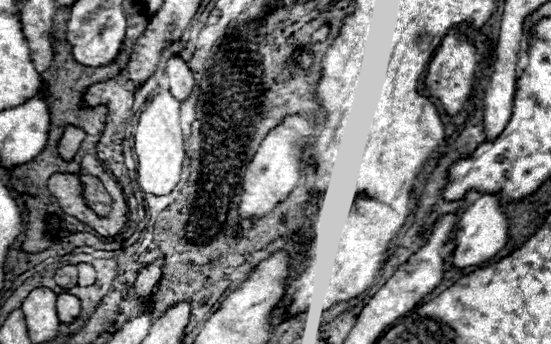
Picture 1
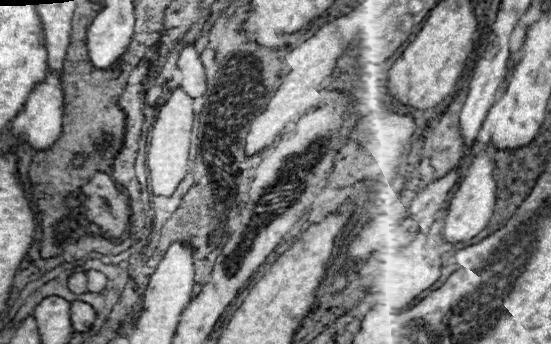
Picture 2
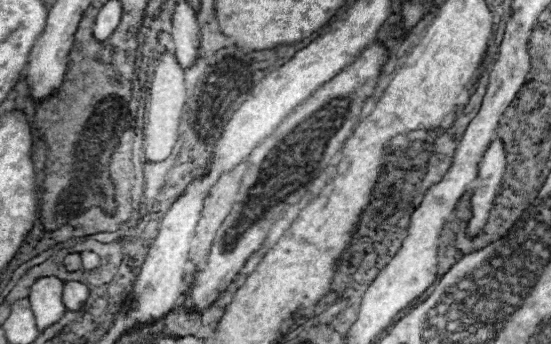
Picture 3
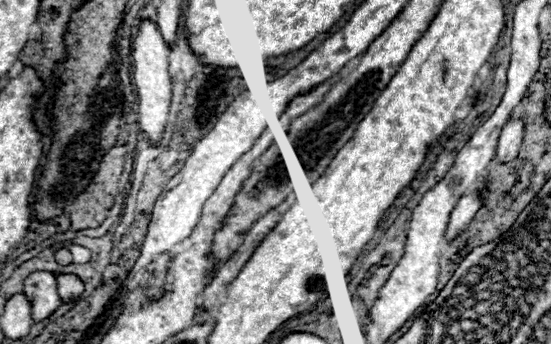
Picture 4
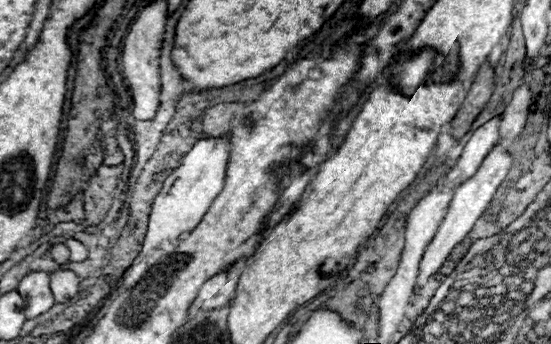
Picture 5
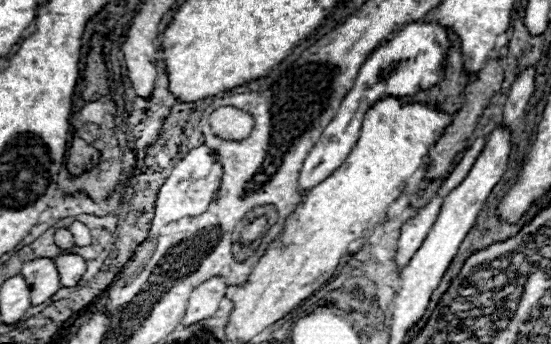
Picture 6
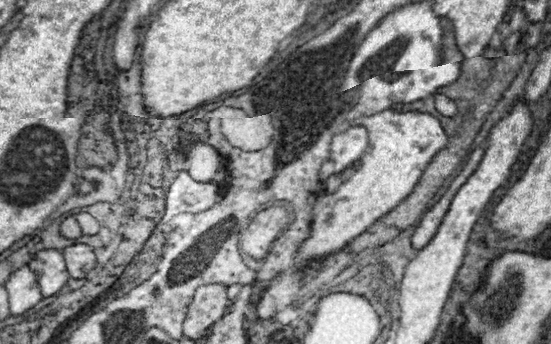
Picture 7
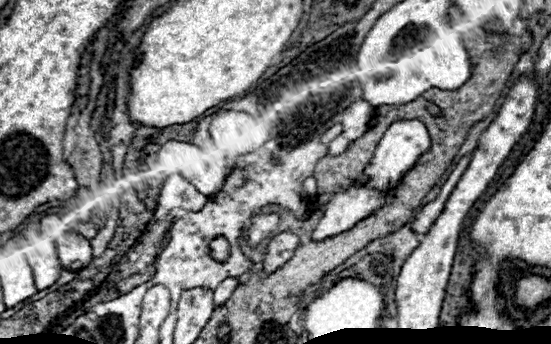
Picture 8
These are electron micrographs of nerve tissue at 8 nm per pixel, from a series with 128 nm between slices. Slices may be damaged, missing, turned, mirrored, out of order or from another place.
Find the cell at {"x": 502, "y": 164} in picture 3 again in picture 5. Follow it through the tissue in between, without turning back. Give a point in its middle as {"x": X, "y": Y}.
{"x": 513, "y": 121}

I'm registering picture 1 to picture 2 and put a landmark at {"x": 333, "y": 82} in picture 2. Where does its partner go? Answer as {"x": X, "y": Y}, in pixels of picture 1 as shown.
{"x": 327, "y": 78}

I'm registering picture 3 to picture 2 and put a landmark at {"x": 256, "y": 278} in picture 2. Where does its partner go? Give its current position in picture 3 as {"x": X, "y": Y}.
{"x": 252, "y": 266}

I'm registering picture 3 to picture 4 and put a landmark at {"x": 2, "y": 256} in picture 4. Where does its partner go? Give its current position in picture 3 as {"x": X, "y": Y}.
{"x": 9, "y": 254}

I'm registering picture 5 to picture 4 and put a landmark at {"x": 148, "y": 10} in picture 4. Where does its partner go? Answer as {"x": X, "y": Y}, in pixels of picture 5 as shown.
{"x": 152, "y": 13}

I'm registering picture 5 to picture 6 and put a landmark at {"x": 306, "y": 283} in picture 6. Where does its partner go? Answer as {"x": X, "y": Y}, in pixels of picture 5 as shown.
{"x": 313, "y": 276}

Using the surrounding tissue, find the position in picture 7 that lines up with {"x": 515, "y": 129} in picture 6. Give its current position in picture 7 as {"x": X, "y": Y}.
{"x": 525, "y": 128}

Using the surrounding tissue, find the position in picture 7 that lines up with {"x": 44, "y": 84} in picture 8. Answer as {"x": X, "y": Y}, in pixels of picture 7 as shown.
{"x": 40, "y": 82}

